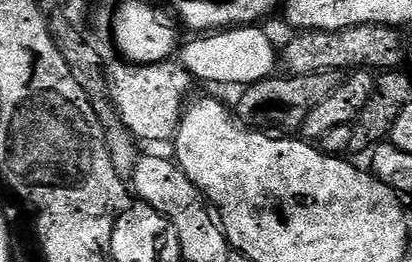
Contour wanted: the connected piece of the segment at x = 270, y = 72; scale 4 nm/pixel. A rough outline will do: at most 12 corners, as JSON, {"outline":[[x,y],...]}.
{"outline":[[249,24],[197,37],[178,60],[197,81],[246,88],[275,50]]}

